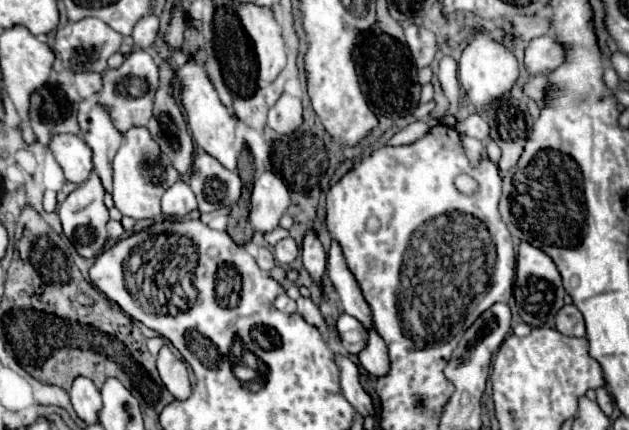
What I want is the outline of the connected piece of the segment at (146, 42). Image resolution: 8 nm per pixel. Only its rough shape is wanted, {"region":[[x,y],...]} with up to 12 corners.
{"region":[[143,16],[131,36],[147,50],[159,34],[159,18]]}

